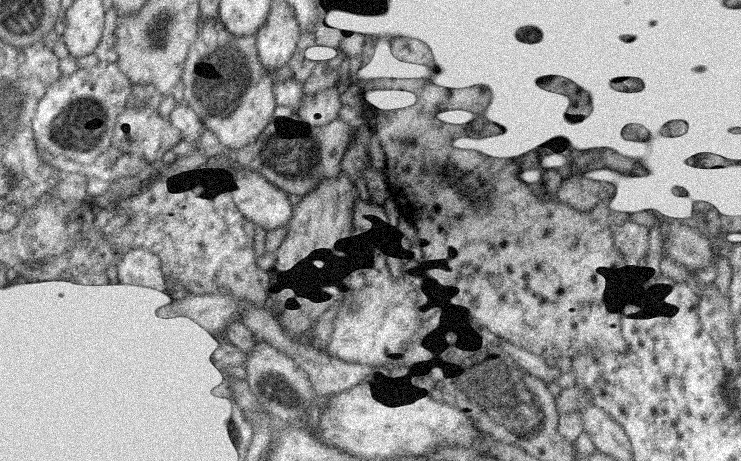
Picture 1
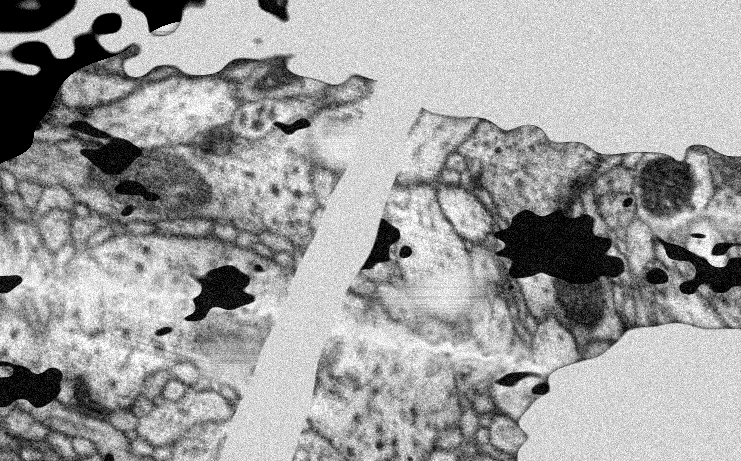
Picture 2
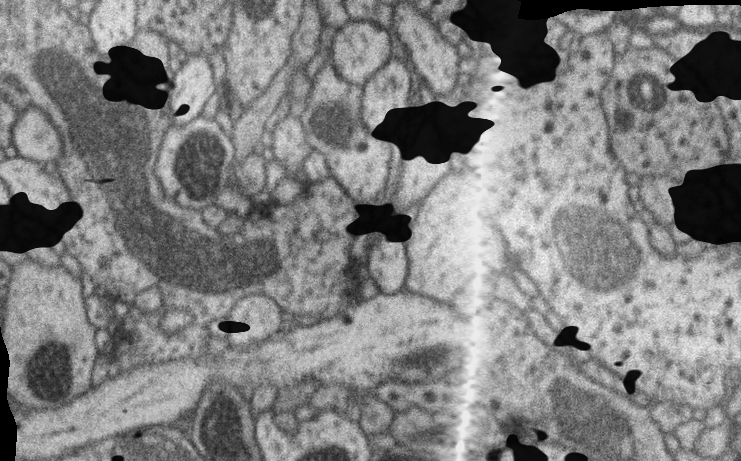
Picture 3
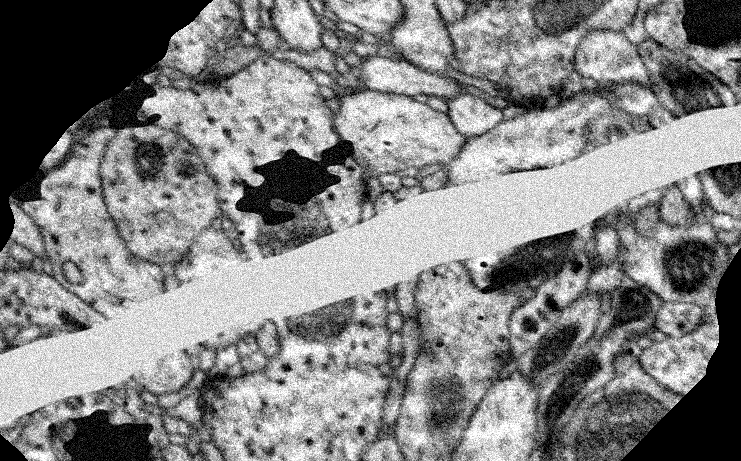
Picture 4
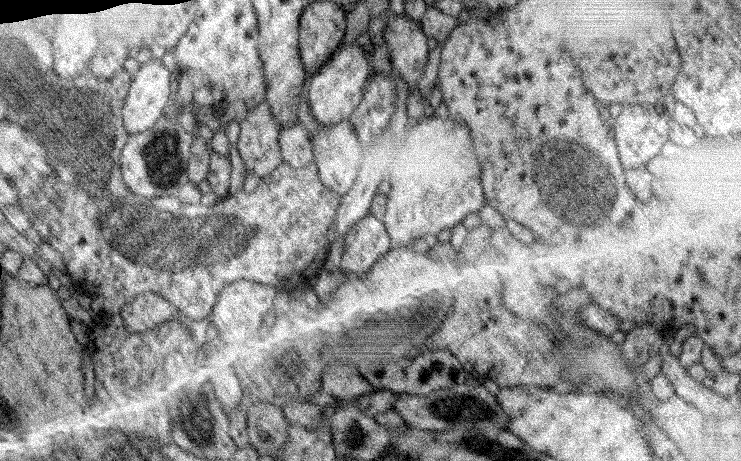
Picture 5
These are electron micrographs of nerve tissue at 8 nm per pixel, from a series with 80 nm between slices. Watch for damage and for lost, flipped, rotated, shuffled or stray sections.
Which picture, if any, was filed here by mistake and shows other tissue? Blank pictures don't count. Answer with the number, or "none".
none

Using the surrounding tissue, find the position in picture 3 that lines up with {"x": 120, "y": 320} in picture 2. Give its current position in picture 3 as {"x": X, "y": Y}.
{"x": 687, "y": 317}

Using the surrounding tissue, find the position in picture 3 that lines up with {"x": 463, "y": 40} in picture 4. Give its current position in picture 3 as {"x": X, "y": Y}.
{"x": 339, "y": 206}

